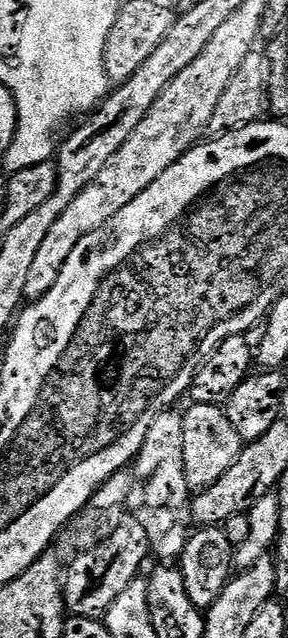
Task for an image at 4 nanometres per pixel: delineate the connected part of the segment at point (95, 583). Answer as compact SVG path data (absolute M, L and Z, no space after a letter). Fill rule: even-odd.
M126 518L118 522L113 532L103 542L88 551L80 552L73 564L68 564L63 575L65 609L70 616L104 620L107 609L111 609L115 597L123 593L131 581L142 574L141 566L151 555L151 540L146 524ZM126 522L126 523L125 523Z

